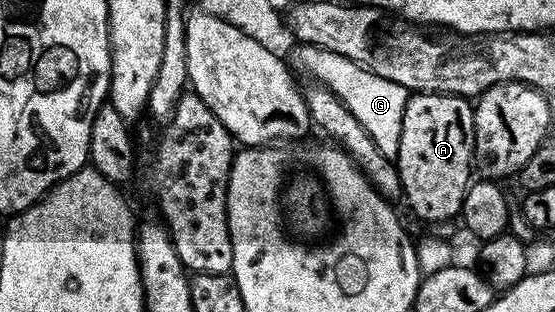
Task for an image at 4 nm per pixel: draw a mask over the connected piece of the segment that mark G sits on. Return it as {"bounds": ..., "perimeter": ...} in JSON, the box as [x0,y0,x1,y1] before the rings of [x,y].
{"bounds":[292,43,411,160],"perimeter":[[[302,43],[294,48],[292,66],[302,67],[310,75],[310,80],[331,89],[331,93],[335,93],[335,97],[339,97],[339,101],[343,101],[343,105],[351,109],[359,125],[363,125],[363,129],[371,133],[371,141],[379,145],[379,153],[383,153],[383,157],[396,160],[401,122],[411,92],[403,85],[395,85],[395,81],[387,81],[387,77],[375,77],[375,73],[371,73],[355,61],[339,57],[339,53],[331,53],[331,49],[323,49],[310,43]]]}

